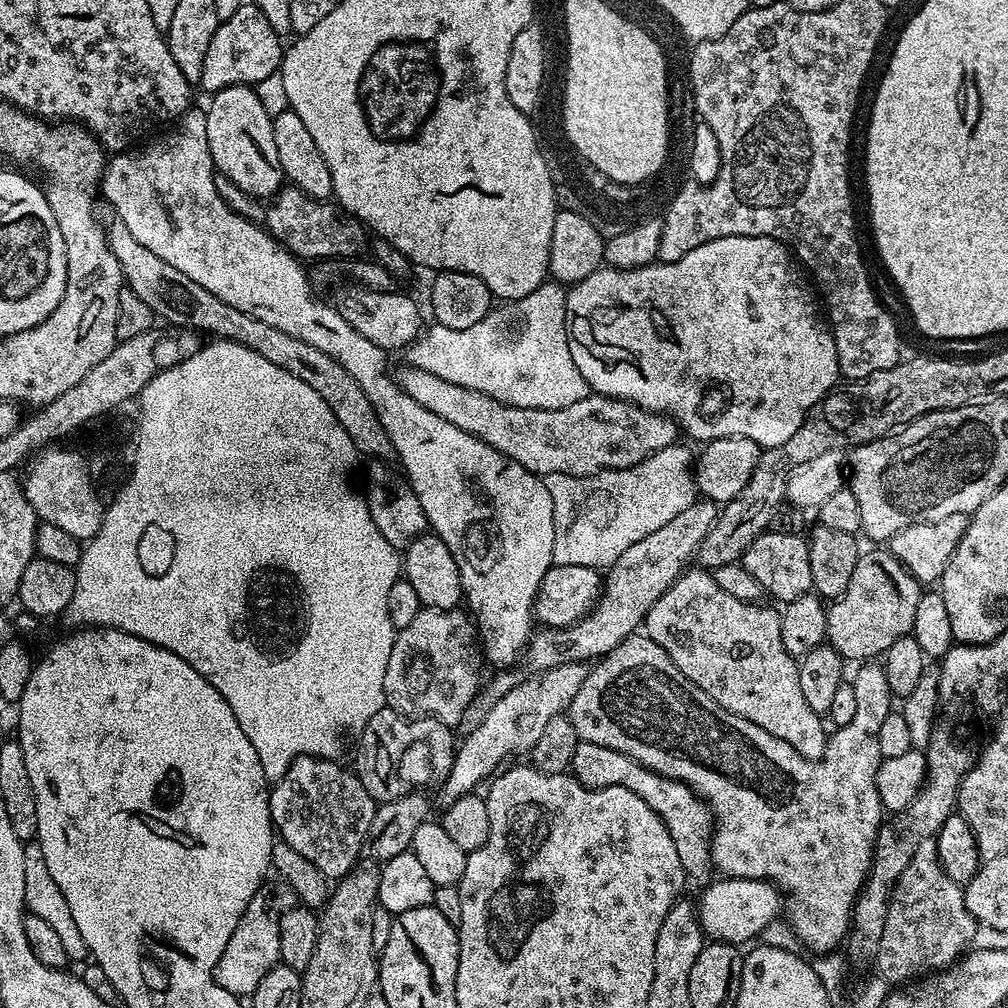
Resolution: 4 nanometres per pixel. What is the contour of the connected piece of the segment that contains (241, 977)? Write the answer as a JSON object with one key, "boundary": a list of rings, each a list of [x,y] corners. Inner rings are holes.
{"boundary":[[[261,890],[250,898],[250,906],[240,915],[238,926],[234,926],[234,934],[230,934],[230,942],[226,942],[226,950],[222,950],[222,958],[218,958],[212,972],[222,990],[230,990],[230,994],[241,998],[251,997],[268,970],[280,963],[280,912],[266,892]]]}

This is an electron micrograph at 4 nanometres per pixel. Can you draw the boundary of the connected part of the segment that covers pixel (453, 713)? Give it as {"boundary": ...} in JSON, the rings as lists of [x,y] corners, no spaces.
{"boundary":[[[424,608],[418,618],[414,618],[414,622],[410,622],[410,626],[399,629],[396,634],[396,641],[390,650],[390,662],[386,662],[386,678],[384,679],[384,702],[392,711],[400,713],[402,716],[409,718],[431,718],[441,720],[443,724],[449,726],[459,725],[460,718],[464,711],[470,706],[470,702],[475,698],[477,692],[482,687],[482,675],[480,676],[480,660],[482,664],[482,648],[478,643],[478,633],[476,625],[463,611],[460,610],[445,610],[442,608]]]}

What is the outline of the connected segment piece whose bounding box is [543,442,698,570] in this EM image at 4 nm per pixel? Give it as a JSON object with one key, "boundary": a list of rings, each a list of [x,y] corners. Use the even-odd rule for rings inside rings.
{"boundary":[[[675,443],[670,447],[664,447],[660,451],[656,451],[650,458],[644,459],[640,463],[636,463],[634,467],[626,468],[604,468],[602,471],[592,472],[590,475],[548,475],[544,479],[544,485],[550,490],[550,496],[554,501],[554,549],[552,561],[558,565],[582,565],[591,564],[597,570],[606,570],[610,565],[618,560],[619,555],[623,551],[628,550],[630,546],[638,542],[641,538],[646,538],[647,534],[652,534],[661,526],[666,526],[671,519],[677,514],[682,514],[687,506],[692,505],[698,498],[696,491],[695,478],[695,455],[691,453],[681,443]]]}

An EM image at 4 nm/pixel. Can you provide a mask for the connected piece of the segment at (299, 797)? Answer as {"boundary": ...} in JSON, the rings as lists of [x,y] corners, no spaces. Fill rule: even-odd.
{"boundary":[[[299,756],[288,767],[286,774],[282,774],[282,778],[271,785],[268,793],[272,823],[279,839],[294,846],[298,854],[310,858],[310,862],[314,862],[314,866],[318,866],[318,870],[322,870],[322,874],[332,882],[357,867],[359,860],[356,859],[359,858],[360,852],[362,856],[370,822],[374,822],[378,807],[377,801],[373,800],[366,786],[362,786],[355,771],[348,769],[347,772],[342,765],[336,763],[340,762],[323,756]]]}

